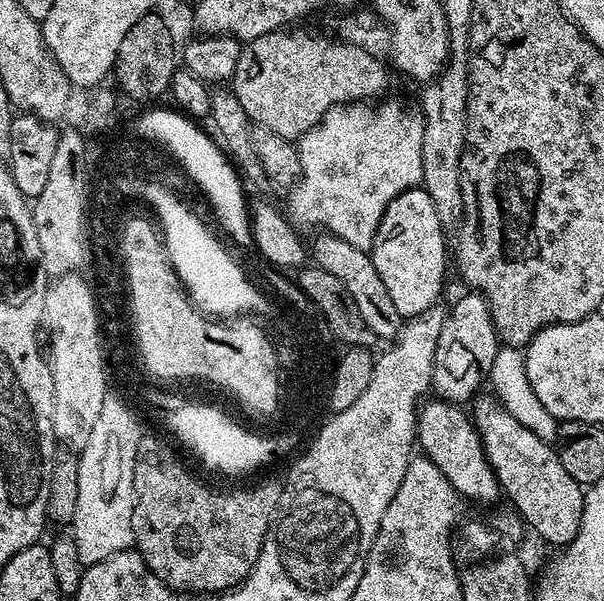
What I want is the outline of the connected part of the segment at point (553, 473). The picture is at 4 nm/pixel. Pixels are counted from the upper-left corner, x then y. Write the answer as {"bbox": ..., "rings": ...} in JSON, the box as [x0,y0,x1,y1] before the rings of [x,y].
{"bbox":[471,393,585,545],"rings":[[[492,393],[478,394],[472,400],[471,418],[477,429],[477,435],[481,439],[487,461],[501,486],[502,496],[513,502],[514,509],[518,511],[514,512],[523,520],[524,526],[528,530],[530,527],[545,543],[568,545],[574,542],[583,531],[581,518],[585,515],[585,495],[581,492],[584,491],[582,484],[577,483],[575,477],[567,473],[567,469],[563,469],[563,461],[559,461],[556,446],[535,437],[531,429],[519,425],[519,421],[515,421],[515,417],[511,417],[511,413],[503,409],[501,402]]]}

